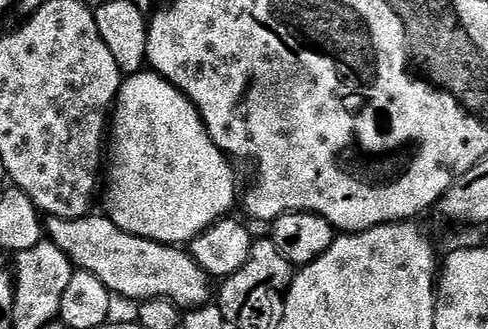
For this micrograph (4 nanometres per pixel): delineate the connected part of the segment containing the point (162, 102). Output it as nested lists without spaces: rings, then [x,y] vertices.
[[[141,71],[121,80],[120,94],[116,97],[114,112],[110,117],[110,164],[106,169],[109,201],[106,216],[122,231],[160,241],[164,245],[180,247],[191,243],[199,233],[204,233],[216,221],[223,221],[229,216],[235,205],[237,208],[236,173],[231,163],[208,133],[208,126],[197,105],[179,85],[155,71]]]

